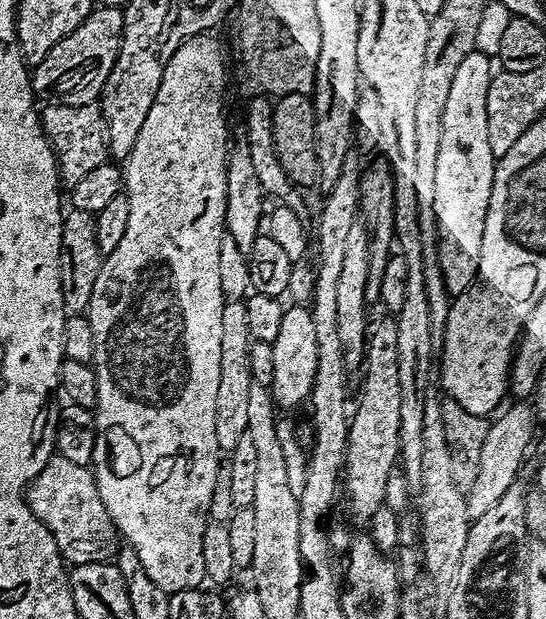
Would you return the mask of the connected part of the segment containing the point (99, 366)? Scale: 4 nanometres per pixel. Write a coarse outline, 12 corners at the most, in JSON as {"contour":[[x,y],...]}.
{"contour":[[225,56],[165,62],[87,309],[91,471],[168,593],[205,580]]}

